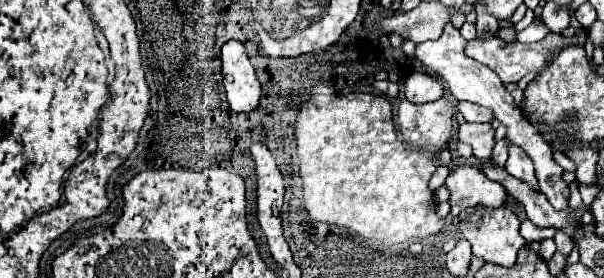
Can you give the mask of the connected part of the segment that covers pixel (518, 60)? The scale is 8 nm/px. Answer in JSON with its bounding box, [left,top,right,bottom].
[465,28,587,82]

